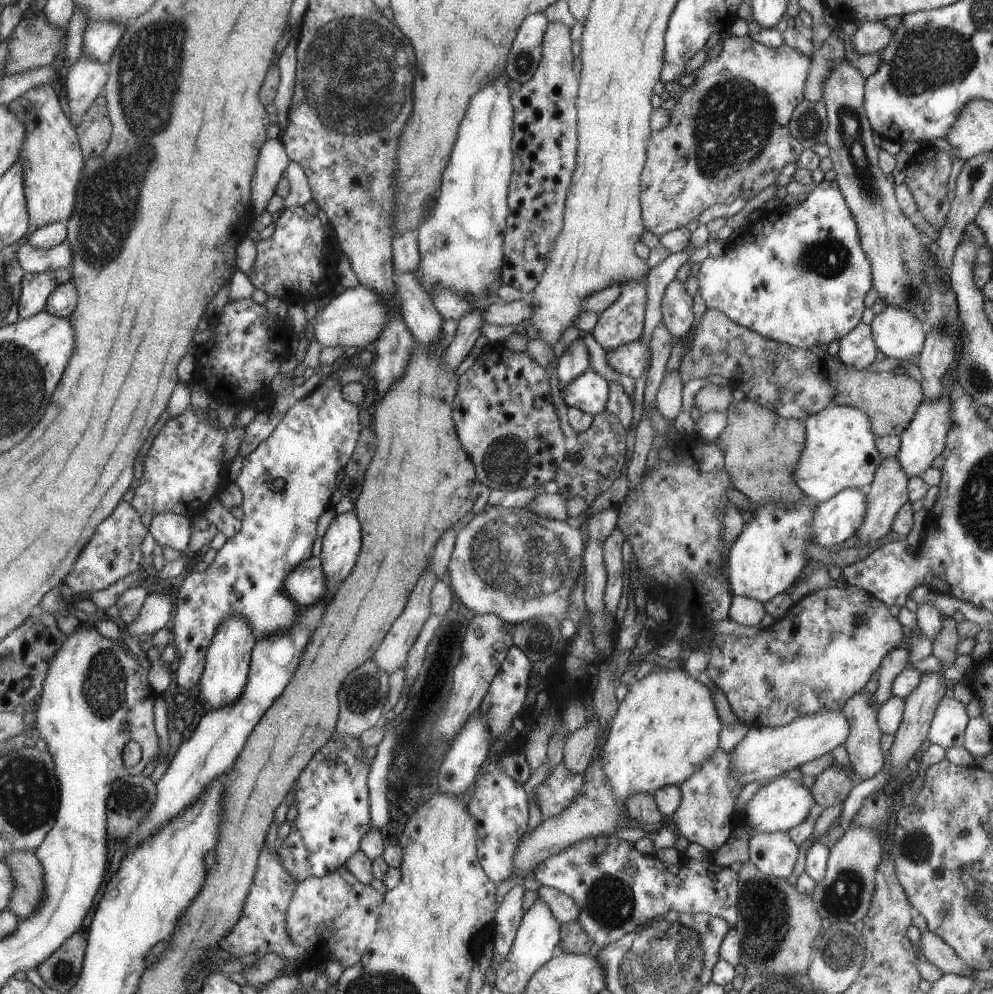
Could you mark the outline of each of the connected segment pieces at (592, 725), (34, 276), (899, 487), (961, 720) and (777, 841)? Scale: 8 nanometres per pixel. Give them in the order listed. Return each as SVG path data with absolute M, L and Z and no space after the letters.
M593 716L592 722L583 725L564 738L562 763L573 774L582 774L598 746L599 728Z
M72 267L51 269L42 273L26 273L22 282L19 319L25 320L45 311L55 289L71 279L73 279Z
M896 455L882 459L882 462L878 464L878 468L874 472L874 479L865 489L866 511L855 534L858 538L858 545L863 543L874 545L890 530L899 507L909 500L908 483L908 476L900 467Z
M955 698L943 699L931 720L930 742L944 749L961 747L964 741L963 731L969 719L962 702Z
M788 831L754 833L748 840L748 860L767 877L791 879L797 848Z

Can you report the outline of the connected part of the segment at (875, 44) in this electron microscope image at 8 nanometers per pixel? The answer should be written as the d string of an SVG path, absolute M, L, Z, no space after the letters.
M882 21L859 24L855 33L848 37L851 48L859 54L877 53L891 40L893 31Z

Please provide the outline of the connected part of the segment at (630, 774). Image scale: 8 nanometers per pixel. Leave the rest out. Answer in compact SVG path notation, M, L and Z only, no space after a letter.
M683 666L648 673L626 685L626 694L618 702L617 712L607 728L608 733L599 754L607 782L623 804L635 793L651 795L658 788L680 785L717 751L723 724L714 705L713 694L706 685L691 677Z

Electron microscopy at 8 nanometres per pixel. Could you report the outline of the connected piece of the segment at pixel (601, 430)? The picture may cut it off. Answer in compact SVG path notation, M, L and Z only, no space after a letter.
M603 409L593 416L592 423L577 434L573 441L567 458L558 464L557 474L553 479L558 486L557 493L565 502L569 497L581 497L589 504L612 485L611 482L625 466L625 430L614 414Z

